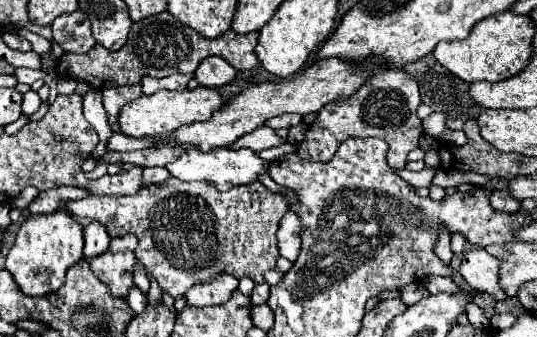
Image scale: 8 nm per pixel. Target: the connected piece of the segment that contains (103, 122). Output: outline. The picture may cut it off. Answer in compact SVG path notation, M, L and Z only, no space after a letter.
M98 90L88 92L88 96L84 98L84 116L94 126L94 130L98 132L99 143L92 155L102 156L106 152L106 142L108 136L112 136L112 130L110 130L108 116L106 116L106 110L102 106L102 96Z

